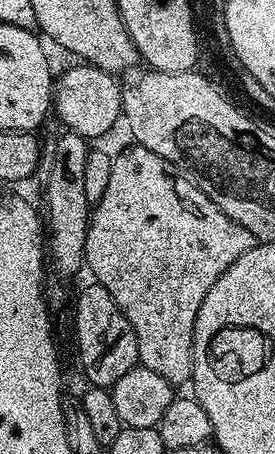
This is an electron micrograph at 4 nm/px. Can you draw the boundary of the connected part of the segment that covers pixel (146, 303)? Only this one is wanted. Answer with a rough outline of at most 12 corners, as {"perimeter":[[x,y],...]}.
{"perimeter":[[134,143],[84,265],[181,387],[212,283],[256,242]]}

